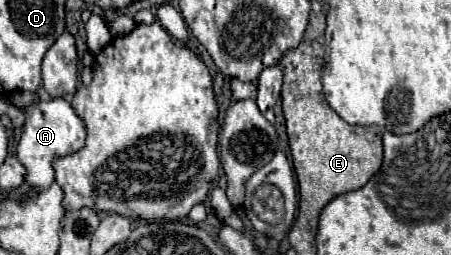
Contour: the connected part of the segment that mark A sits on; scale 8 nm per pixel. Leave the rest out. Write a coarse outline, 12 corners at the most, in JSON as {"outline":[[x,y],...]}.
{"outline":[[63,97],[25,109],[17,159],[27,183],[53,183],[51,161],[79,151],[87,129]]}

